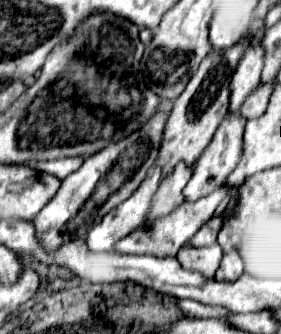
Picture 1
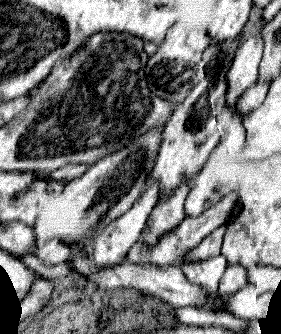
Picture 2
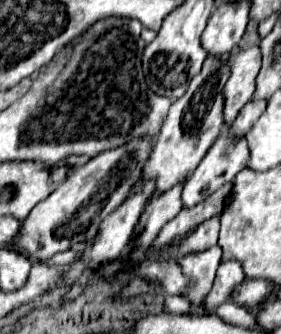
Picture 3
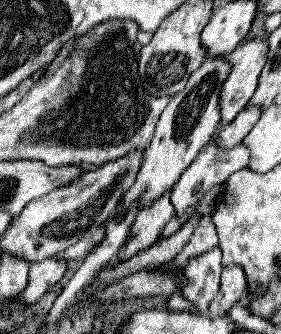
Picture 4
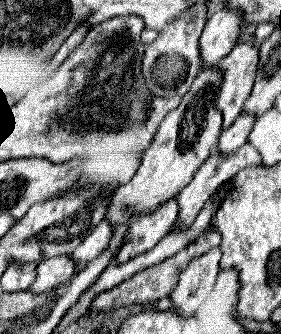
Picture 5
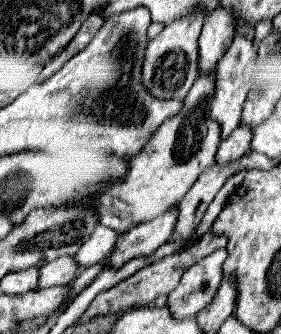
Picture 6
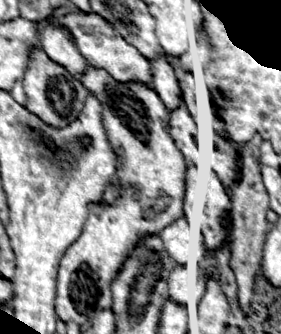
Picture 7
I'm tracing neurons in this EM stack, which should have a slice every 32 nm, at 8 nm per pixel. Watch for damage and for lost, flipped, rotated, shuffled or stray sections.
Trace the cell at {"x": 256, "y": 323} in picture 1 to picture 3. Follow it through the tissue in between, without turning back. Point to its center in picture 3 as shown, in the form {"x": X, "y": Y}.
{"x": 275, "y": 315}

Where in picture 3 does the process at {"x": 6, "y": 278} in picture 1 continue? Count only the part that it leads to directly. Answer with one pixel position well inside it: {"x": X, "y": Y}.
{"x": 13, "y": 271}

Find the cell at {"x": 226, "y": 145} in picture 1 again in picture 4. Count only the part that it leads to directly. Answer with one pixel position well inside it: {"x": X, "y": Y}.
{"x": 211, "y": 168}

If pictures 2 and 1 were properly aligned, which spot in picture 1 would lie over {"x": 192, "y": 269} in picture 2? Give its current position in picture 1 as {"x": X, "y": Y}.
{"x": 188, "y": 258}

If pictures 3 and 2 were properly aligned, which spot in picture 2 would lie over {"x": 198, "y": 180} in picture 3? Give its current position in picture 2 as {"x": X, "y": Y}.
{"x": 201, "y": 190}

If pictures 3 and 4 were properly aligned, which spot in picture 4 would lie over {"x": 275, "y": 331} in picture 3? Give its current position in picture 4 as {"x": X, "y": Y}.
{"x": 280, "y": 332}

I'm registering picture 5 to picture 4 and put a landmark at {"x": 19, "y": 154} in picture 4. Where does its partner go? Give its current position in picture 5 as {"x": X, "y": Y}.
{"x": 23, "y": 153}

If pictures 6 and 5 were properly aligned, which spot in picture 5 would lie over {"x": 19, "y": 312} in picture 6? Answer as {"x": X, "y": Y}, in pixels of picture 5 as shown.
{"x": 21, "y": 309}

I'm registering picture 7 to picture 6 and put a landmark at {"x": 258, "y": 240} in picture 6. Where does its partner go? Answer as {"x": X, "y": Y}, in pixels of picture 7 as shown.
{"x": 273, "y": 109}

